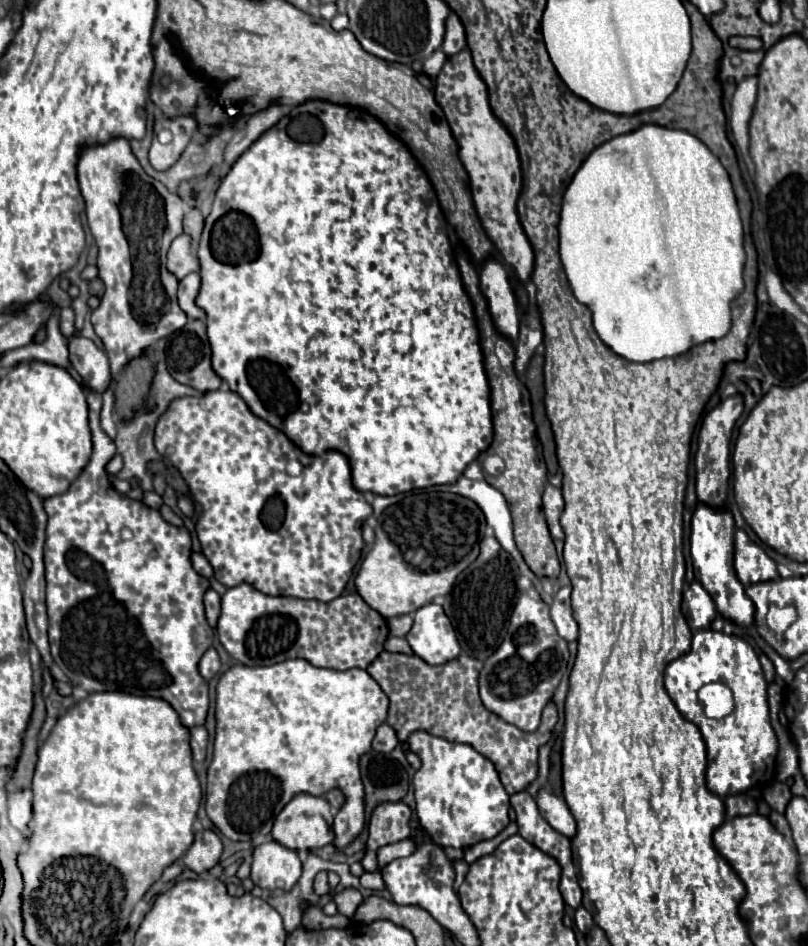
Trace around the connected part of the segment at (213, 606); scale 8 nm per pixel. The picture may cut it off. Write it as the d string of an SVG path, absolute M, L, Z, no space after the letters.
M207 590L205 594L205 616L209 626L217 626L217 618L219 618L219 594L215 590Z

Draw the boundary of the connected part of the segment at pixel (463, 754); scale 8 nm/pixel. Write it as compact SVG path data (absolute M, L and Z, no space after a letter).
M413 732L409 736L411 752L421 758L421 768L413 776L417 818L429 838L439 846L465 848L483 840L495 838L509 824L509 794L505 792L499 774L489 758L473 750L469 744L455 744L427 732Z

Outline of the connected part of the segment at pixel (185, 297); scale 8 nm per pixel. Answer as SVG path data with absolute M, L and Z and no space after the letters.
M191 272L189 276L185 276L185 280L179 282L179 306L181 310L189 316L189 318L205 318L203 310L197 308L195 298L199 292L199 274Z

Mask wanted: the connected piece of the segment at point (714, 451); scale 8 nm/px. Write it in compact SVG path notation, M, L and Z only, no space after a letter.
M733 394L727 400L719 402L705 418L699 430L699 442L695 452L695 470L697 470L697 498L713 508L723 506L727 498L729 482L729 444L737 418L743 412L743 394Z

